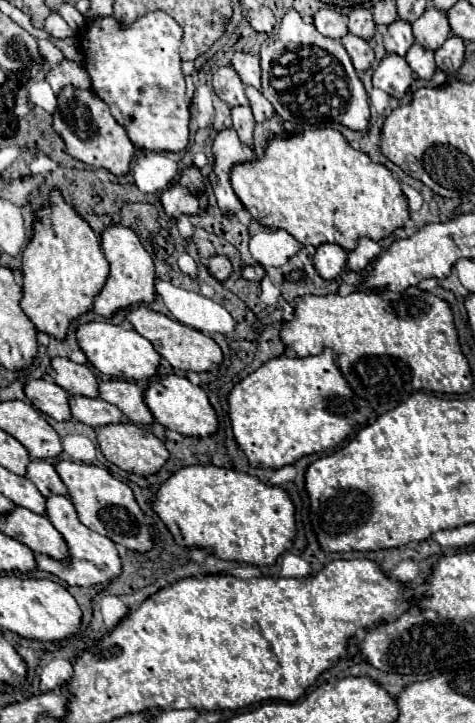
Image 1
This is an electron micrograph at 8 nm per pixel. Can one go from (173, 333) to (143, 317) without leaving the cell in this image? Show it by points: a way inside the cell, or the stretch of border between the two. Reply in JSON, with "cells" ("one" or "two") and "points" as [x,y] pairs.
{"cells":"one","points":[[170,326]]}

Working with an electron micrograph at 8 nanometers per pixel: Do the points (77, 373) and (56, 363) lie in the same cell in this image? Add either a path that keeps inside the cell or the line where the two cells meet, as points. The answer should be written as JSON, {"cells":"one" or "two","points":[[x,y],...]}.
{"cells":"one","points":[[78,380]]}

